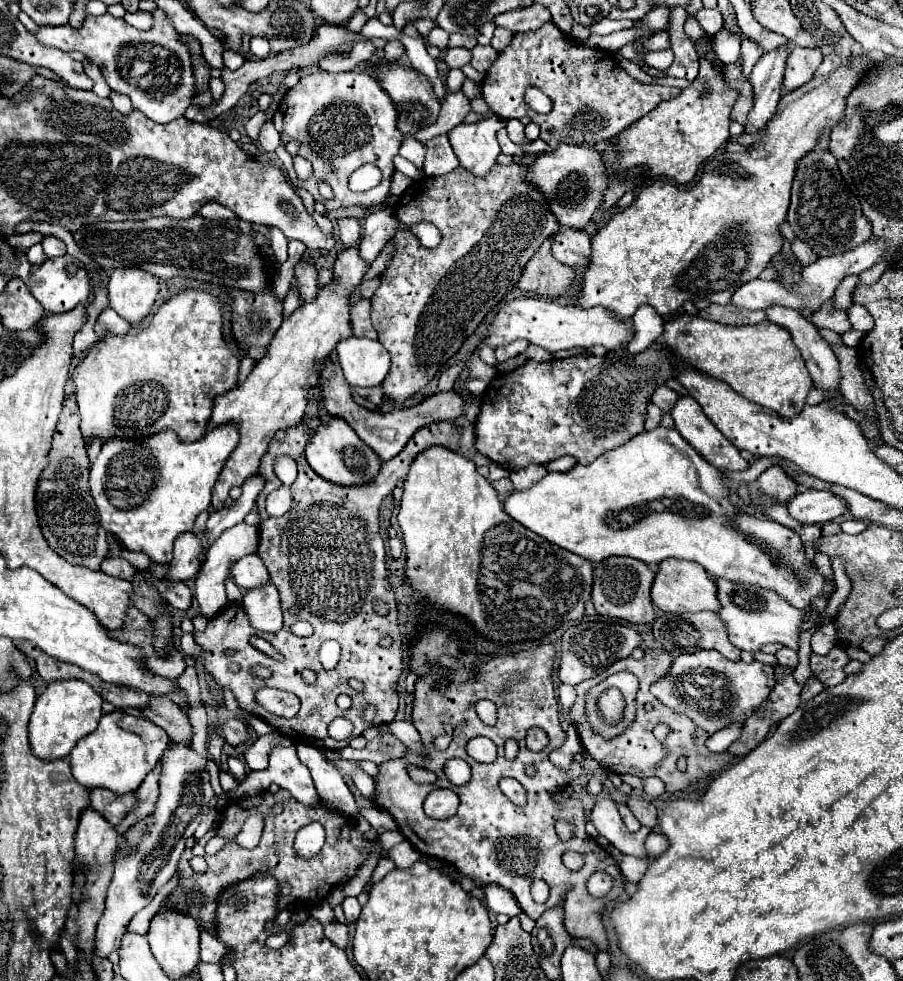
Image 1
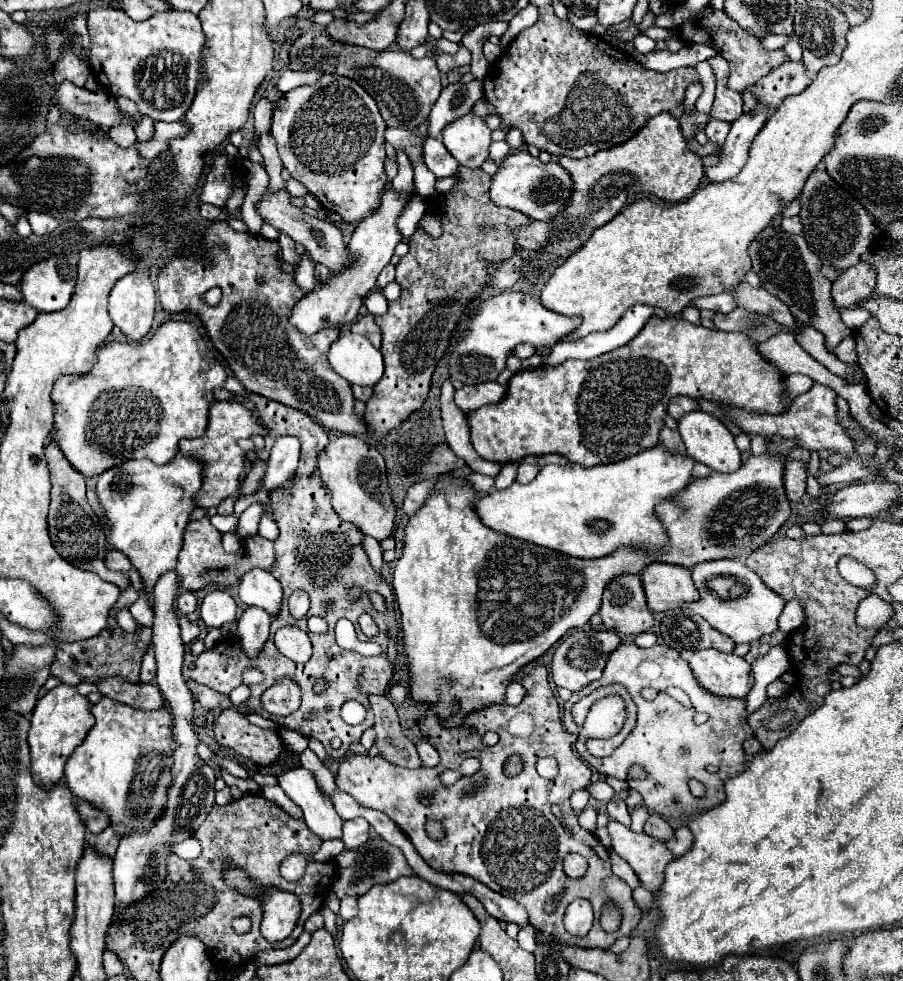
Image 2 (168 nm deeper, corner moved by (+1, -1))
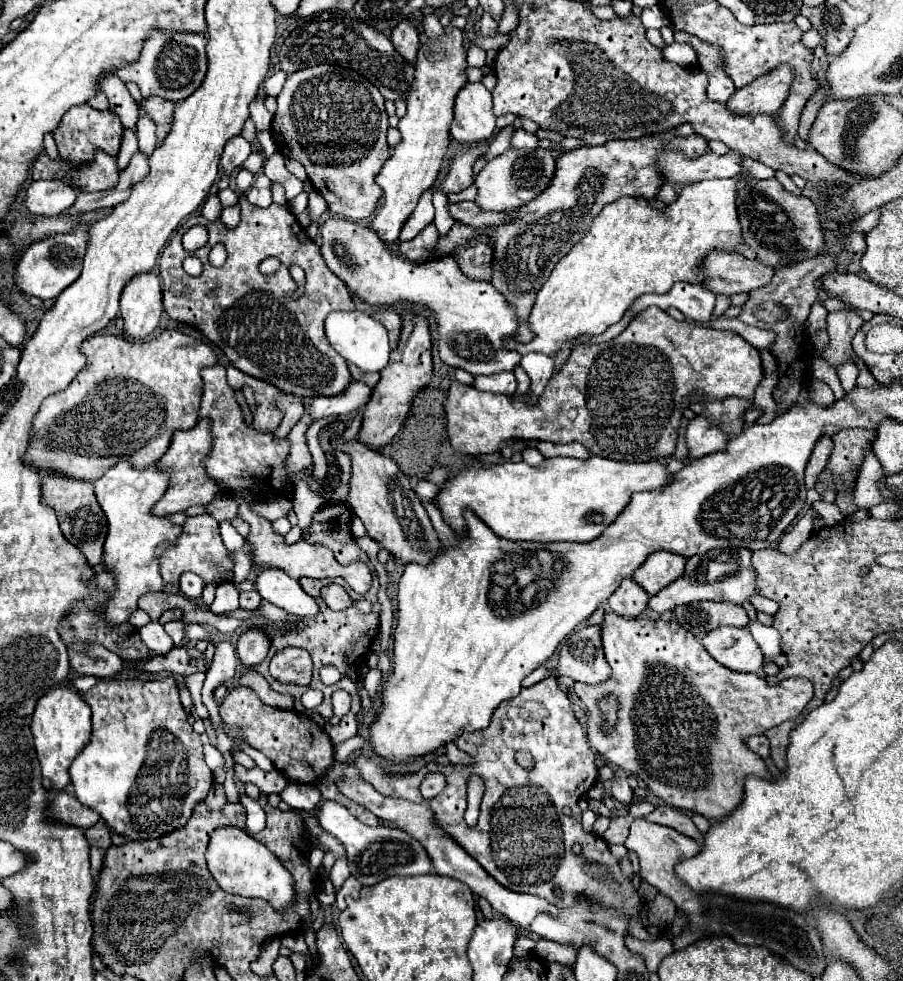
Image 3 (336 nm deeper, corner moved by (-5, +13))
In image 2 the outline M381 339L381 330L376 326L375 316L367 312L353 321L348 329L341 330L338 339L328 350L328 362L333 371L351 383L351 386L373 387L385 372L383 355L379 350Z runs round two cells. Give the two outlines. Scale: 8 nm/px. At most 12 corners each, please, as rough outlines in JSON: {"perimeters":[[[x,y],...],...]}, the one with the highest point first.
{"perimeters":[[[361,315],[348,329],[381,346],[381,330],[374,315]],[[341,330],[328,350],[351,386],[373,387],[383,355],[364,335]]]}

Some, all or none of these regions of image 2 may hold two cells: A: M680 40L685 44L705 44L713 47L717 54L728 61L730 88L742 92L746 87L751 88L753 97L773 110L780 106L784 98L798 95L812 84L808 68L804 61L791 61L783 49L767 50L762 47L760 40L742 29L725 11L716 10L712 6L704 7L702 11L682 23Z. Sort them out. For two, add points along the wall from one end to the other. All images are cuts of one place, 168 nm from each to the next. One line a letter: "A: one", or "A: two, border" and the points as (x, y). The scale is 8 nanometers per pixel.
A: two, border (789, 60), (785, 60), (775, 66), (750, 87)

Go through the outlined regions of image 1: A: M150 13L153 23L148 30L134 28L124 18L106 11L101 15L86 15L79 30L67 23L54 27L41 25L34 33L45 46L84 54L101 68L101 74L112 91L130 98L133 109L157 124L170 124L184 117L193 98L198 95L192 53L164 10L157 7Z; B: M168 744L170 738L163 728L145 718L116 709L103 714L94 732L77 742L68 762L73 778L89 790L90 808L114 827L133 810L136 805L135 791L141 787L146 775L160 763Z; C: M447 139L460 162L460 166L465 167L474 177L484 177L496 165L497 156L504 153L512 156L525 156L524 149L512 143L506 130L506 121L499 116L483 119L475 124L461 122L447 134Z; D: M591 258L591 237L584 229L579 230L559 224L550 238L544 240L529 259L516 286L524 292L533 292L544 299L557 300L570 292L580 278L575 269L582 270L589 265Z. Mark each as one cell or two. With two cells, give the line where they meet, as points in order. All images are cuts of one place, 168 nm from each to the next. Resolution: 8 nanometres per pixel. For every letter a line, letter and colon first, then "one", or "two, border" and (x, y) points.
A: one
B: two, border (89, 791), (93, 787), (105, 787), (120, 794), (134, 793)
C: two, border (505, 127), (501, 127), (494, 134), (501, 152)
D: two, border (551, 237), (550, 251), (552, 255), (558, 261), (574, 269)

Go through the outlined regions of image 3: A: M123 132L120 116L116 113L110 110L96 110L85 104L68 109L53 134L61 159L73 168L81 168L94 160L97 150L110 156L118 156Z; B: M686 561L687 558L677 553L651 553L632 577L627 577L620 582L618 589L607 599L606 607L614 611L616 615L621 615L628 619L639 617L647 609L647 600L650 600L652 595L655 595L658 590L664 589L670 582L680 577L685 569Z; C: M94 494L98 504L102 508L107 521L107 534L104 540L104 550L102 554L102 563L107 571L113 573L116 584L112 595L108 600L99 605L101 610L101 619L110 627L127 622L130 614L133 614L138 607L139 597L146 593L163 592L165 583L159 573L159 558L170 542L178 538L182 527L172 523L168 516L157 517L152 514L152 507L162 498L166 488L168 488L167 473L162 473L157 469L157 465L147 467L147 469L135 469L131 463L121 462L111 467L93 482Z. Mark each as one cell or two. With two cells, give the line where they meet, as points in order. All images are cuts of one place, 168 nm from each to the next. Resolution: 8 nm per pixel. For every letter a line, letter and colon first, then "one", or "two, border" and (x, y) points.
A: one
B: two, border (630, 578), (641, 586), (651, 595)
C: one

